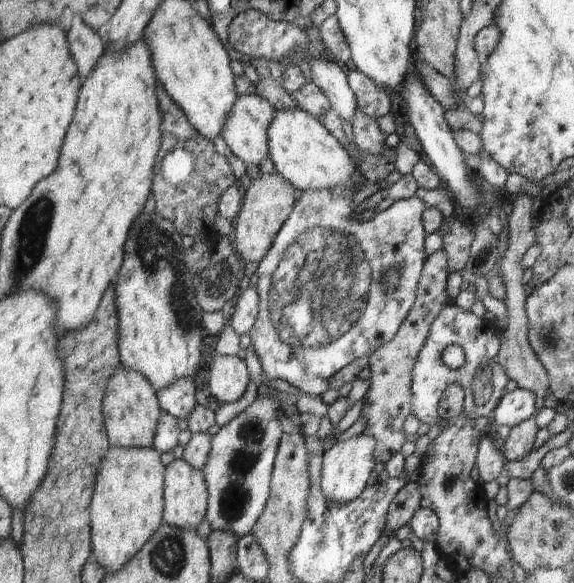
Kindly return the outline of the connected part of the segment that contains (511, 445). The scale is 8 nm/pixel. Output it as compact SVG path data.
M535 417L512 427L508 438L504 441L504 458L514 462L523 459L527 454L536 450L534 441L539 428L535 423Z

